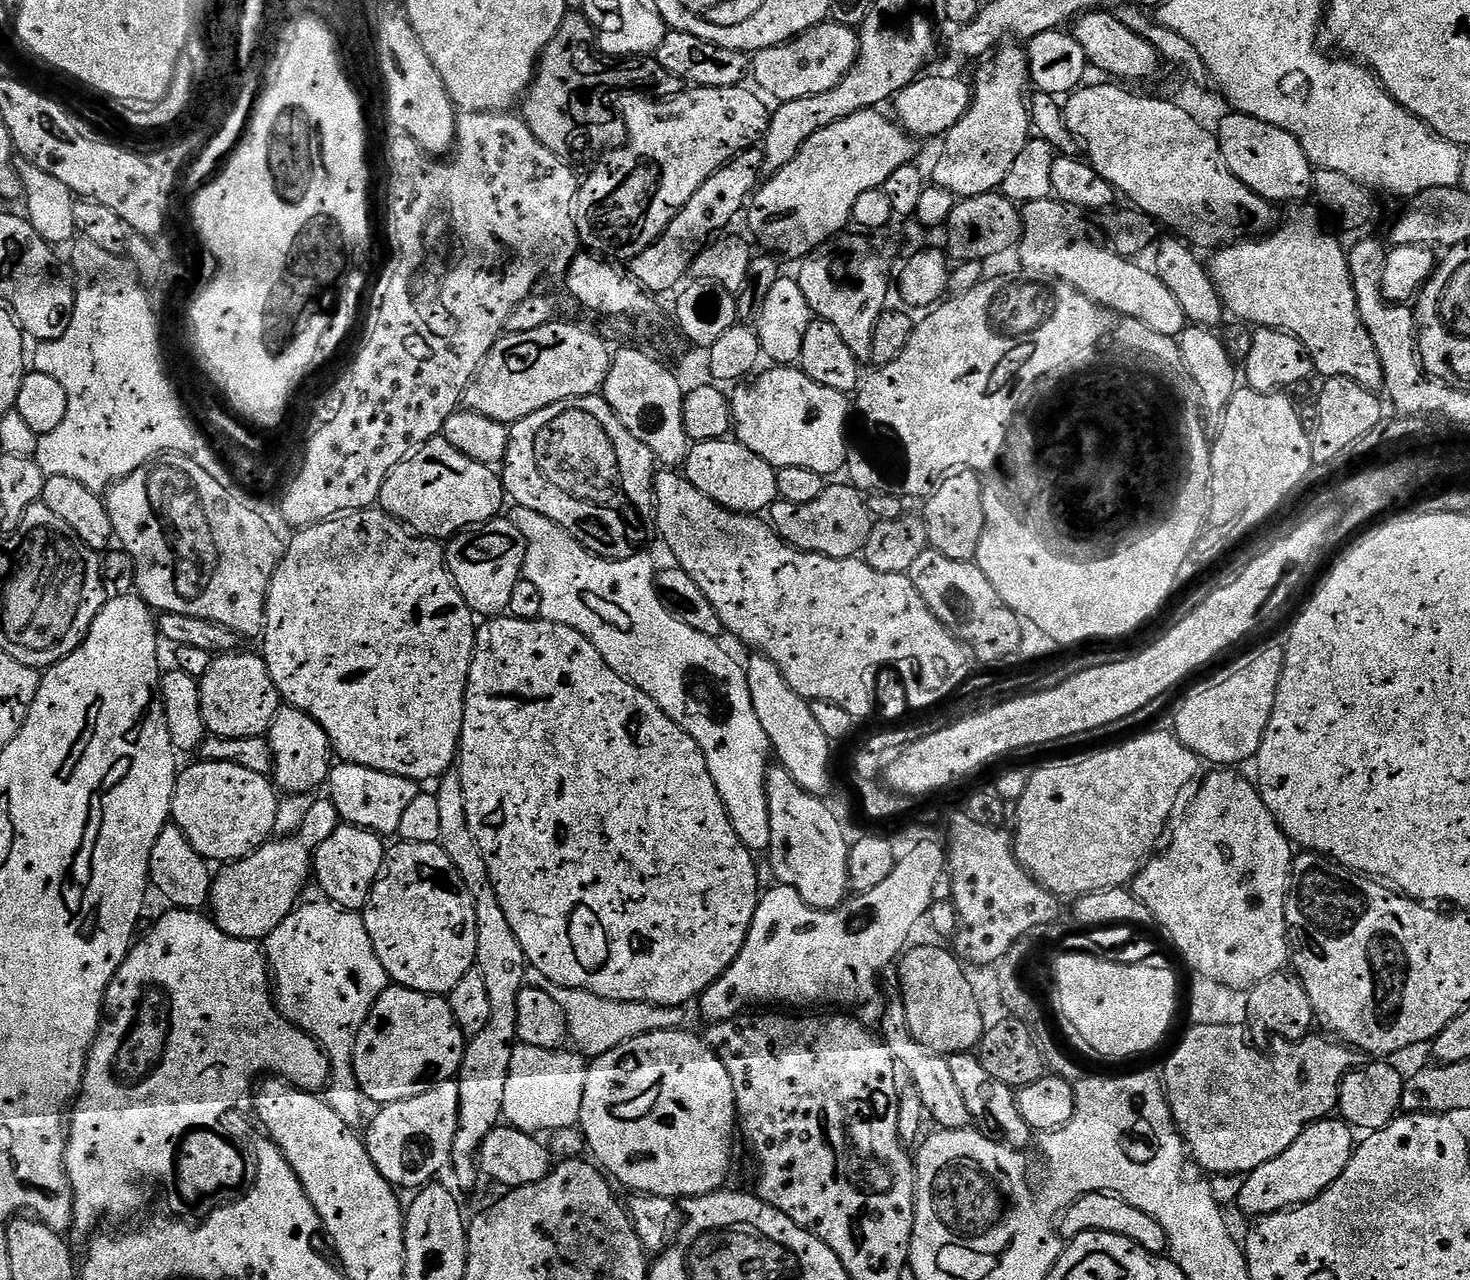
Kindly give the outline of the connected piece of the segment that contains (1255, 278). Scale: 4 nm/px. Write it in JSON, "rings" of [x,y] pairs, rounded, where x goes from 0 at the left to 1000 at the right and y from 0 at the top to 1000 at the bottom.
{"rings":[[[890,161],[880,162],[882,163],[877,167],[876,175],[859,186],[849,186],[831,193],[833,195],[825,202],[824,206],[823,203],[824,219],[837,246],[839,244],[842,249],[850,250],[852,255],[869,256],[883,263],[891,277],[893,288],[899,291],[899,295],[918,295],[927,303],[938,307],[941,302],[940,280],[937,280],[937,273],[925,248],[917,207],[918,198],[898,176],[896,163],[887,162]]]}

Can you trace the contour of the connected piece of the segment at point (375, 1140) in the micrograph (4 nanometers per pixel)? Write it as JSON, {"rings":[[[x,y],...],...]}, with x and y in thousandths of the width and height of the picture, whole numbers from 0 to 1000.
{"rings":[[[310,843],[298,845],[290,855],[276,858],[273,861],[262,863],[250,878],[246,890],[252,902],[252,908],[270,930],[285,930],[297,921],[299,915],[305,912],[309,898],[309,886],[312,883],[313,855]]]}

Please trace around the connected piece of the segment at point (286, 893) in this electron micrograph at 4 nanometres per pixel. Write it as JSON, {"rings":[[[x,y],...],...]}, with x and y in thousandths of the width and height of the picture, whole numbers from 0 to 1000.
{"rings":[[[216,623],[214,630],[208,636],[208,642],[202,650],[197,653],[183,655],[182,659],[179,659],[175,666],[171,666],[167,670],[157,673],[149,682],[146,682],[144,689],[144,699],[143,701],[143,709],[145,709],[146,718],[148,724],[154,730],[156,730],[163,734],[179,735],[184,730],[195,716],[199,713],[205,702],[205,698],[210,690],[212,681],[212,670],[217,659],[222,658],[224,652],[231,646],[233,641],[227,627],[224,623]]]}

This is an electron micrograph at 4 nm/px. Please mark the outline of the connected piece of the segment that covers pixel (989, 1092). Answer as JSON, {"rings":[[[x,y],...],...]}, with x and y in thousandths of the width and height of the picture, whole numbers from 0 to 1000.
{"rings":[[[649,822],[645,825],[645,829],[654,859],[657,860],[657,867],[660,867],[662,876],[682,893],[692,898],[699,898],[699,894],[703,891],[703,885],[701,880],[698,880],[698,877],[695,877],[690,852],[684,848],[684,845],[679,845],[679,842],[675,841],[668,834],[666,824],[661,822]]]}

